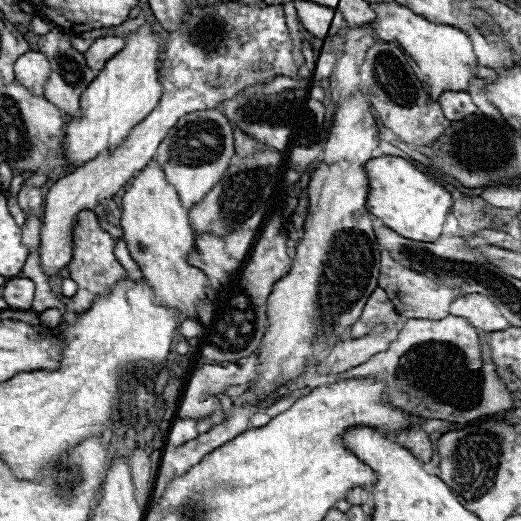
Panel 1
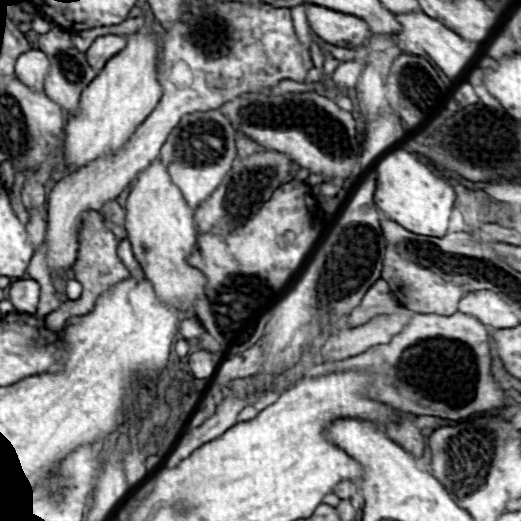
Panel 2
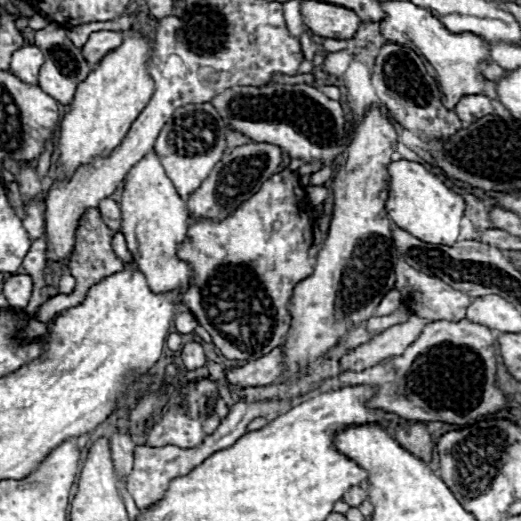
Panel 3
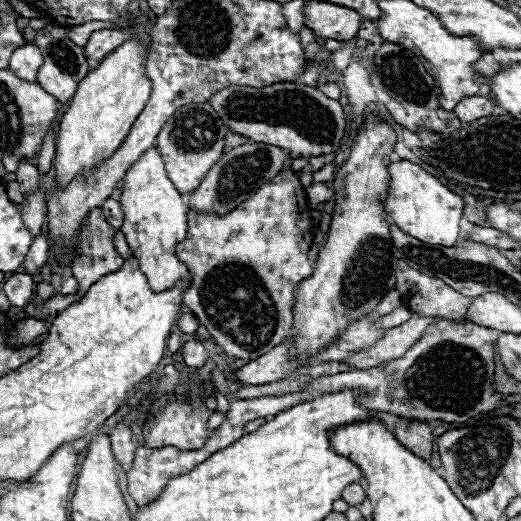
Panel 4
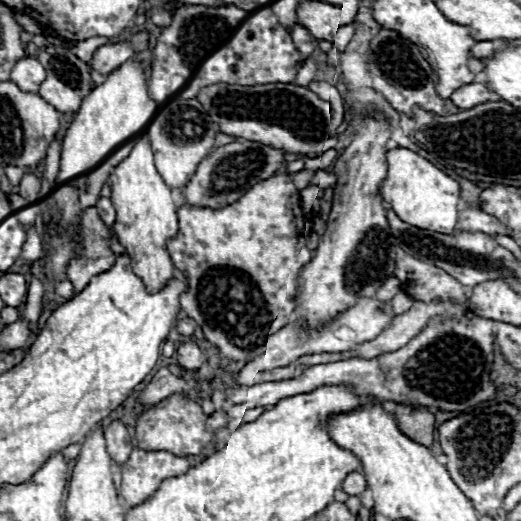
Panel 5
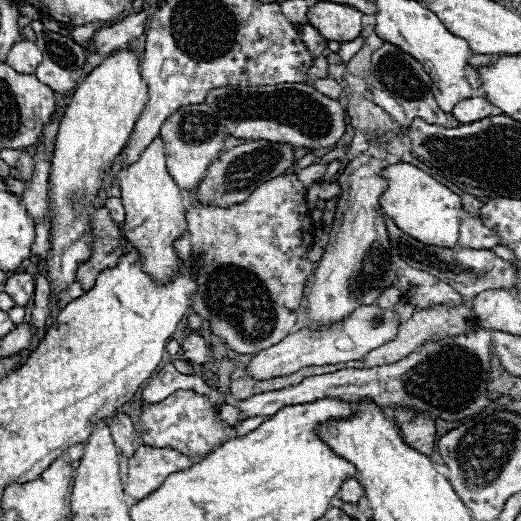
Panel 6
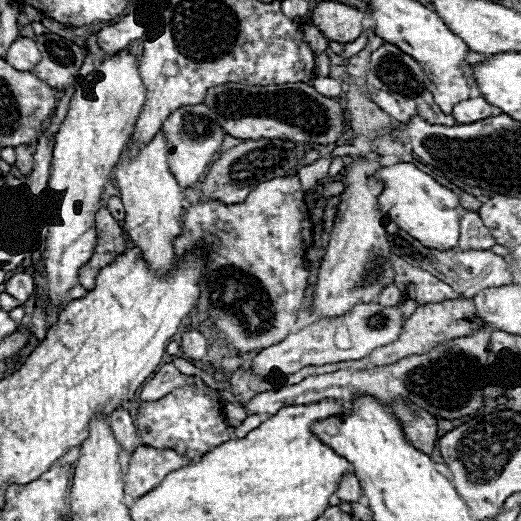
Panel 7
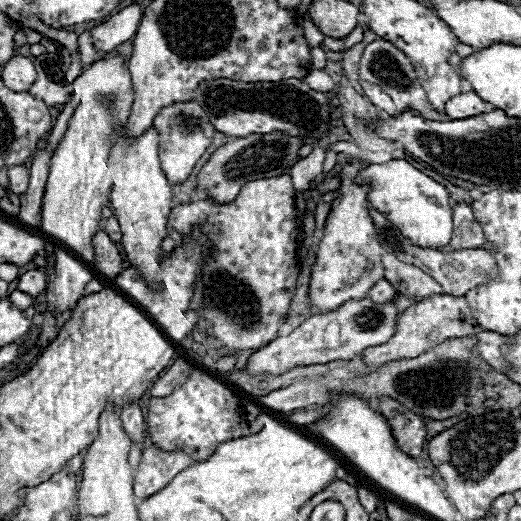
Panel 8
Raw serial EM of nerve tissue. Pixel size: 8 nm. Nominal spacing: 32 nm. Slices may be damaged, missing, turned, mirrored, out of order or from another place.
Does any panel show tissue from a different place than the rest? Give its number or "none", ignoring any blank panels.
none

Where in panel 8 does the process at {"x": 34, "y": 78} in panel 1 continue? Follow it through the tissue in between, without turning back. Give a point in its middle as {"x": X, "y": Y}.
{"x": 19, "y": 73}

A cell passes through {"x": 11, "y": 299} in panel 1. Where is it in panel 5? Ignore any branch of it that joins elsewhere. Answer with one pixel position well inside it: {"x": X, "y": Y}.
{"x": 13, "y": 287}

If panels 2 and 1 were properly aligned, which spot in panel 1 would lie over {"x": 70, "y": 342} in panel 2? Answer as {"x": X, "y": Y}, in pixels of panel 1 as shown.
{"x": 65, "y": 339}

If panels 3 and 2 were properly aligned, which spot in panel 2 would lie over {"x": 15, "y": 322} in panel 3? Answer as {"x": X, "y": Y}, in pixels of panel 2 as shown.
{"x": 24, "y": 329}

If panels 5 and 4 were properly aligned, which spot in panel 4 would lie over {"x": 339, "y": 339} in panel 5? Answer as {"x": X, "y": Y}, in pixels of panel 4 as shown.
{"x": 339, "y": 350}

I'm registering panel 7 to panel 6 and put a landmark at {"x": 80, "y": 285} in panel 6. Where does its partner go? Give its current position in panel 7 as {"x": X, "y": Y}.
{"x": 80, "y": 285}

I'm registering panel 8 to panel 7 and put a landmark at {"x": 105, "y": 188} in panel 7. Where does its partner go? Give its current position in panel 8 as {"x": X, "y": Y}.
{"x": 101, "y": 210}

